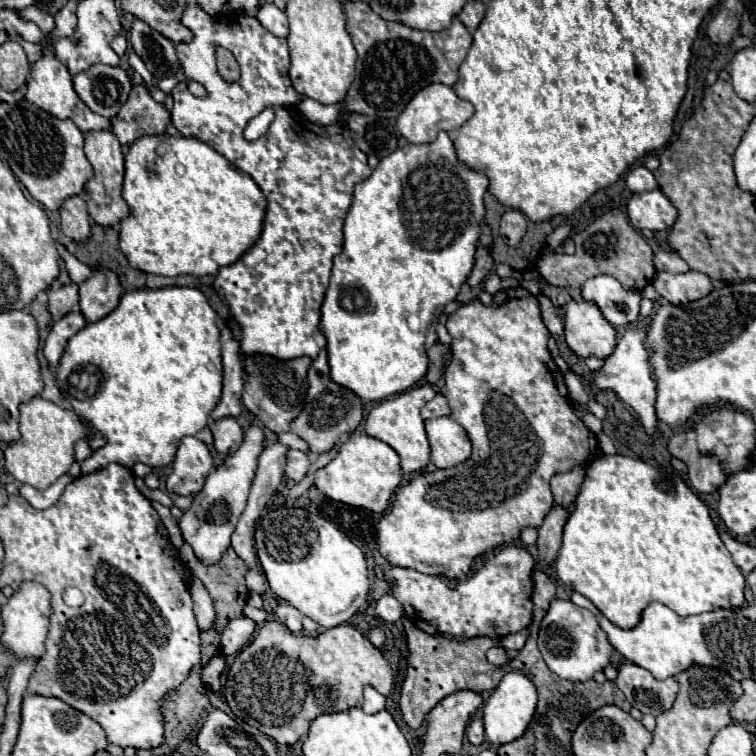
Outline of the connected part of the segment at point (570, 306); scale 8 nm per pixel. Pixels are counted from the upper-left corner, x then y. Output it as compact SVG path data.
M571 301L565 307L565 341L575 355L605 359L615 351L617 339L611 323L589 301Z

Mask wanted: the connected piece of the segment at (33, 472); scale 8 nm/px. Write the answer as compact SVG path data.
M33 397L19 407L19 431L21 439L9 443L5 449L5 467L21 483L29 483L35 489L47 489L53 485L69 467L75 463L75 443L79 439L89 439L87 425L69 409Z

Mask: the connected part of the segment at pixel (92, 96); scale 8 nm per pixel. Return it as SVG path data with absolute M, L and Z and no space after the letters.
M93 65L73 77L79 99L97 115L113 119L131 91L131 79L121 67Z

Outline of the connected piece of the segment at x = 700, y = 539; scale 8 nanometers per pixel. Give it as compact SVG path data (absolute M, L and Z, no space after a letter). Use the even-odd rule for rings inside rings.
M619 453L601 455L587 469L585 481L573 501L573 511L563 527L563 543L555 569L565 585L587 597L621 629L633 629L643 609L653 601L667 605L681 617L745 605L745 577L721 541L709 507L681 477L671 477L659 467Z

